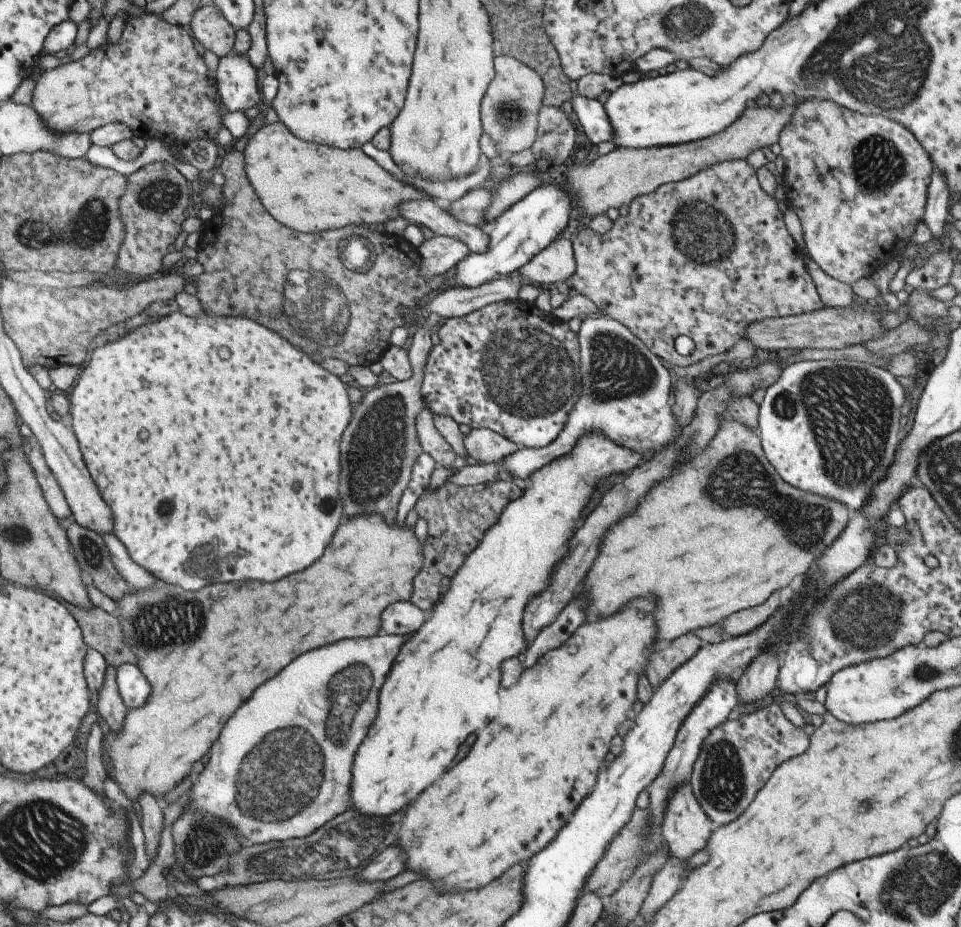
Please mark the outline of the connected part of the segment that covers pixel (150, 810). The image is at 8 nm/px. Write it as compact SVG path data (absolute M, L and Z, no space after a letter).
M142 794L140 800L141 827L144 832L146 844L146 856L150 861L154 860L160 844L160 834L164 828L164 805L162 801L152 798L150 794Z

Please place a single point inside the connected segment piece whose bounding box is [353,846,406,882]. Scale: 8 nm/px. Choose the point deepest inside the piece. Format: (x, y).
(391, 862)

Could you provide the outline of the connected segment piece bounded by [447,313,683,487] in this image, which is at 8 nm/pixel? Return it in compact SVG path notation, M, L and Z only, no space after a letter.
M599 313L582 318L578 334L582 390L580 398L576 399L576 404L572 407L572 412L568 414L568 422L566 422L564 430L560 432L560 436L551 445L541 449L520 447L518 452L510 454L504 462L498 462L498 464L462 462L460 468L448 478L447 481L450 484L456 484L456 486L461 487L466 487L467 485L471 487L482 486L496 481L498 474L502 470L509 472L516 478L528 480L538 468L546 466L548 462L552 462L552 460L556 460L556 458L564 456L564 454L570 454L574 446L576 446L576 442L584 434L600 434L600 436L612 438L612 442L616 442L616 444L620 444L624 448L642 453L662 452L662 450L666 450L668 442L676 440L676 436L682 432L683 428L676 424L678 420L672 414L672 396L670 396L670 390L673 387L671 386L672 378L670 378L668 369L662 365L662 359L658 358L651 350L648 350L648 346L636 334L632 334L632 330L628 330L628 326L620 324L618 320L614 320L608 315Z

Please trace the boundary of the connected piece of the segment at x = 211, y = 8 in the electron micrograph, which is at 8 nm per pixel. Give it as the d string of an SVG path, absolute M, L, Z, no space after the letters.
M214 5L204 6L192 14L189 29L194 38L216 56L223 57L233 52L236 28L224 18L224 14Z

